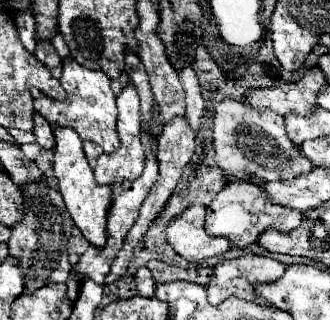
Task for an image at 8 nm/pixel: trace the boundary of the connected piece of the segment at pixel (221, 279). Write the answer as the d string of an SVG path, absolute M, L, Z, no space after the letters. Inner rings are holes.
M246 254L232 260L224 258L212 270L214 270L214 278L206 286L208 302L220 304L226 300L226 296L238 296L244 300L266 304L266 300L262 300L252 292L252 286L258 282L278 280L284 274L286 266L268 256Z

